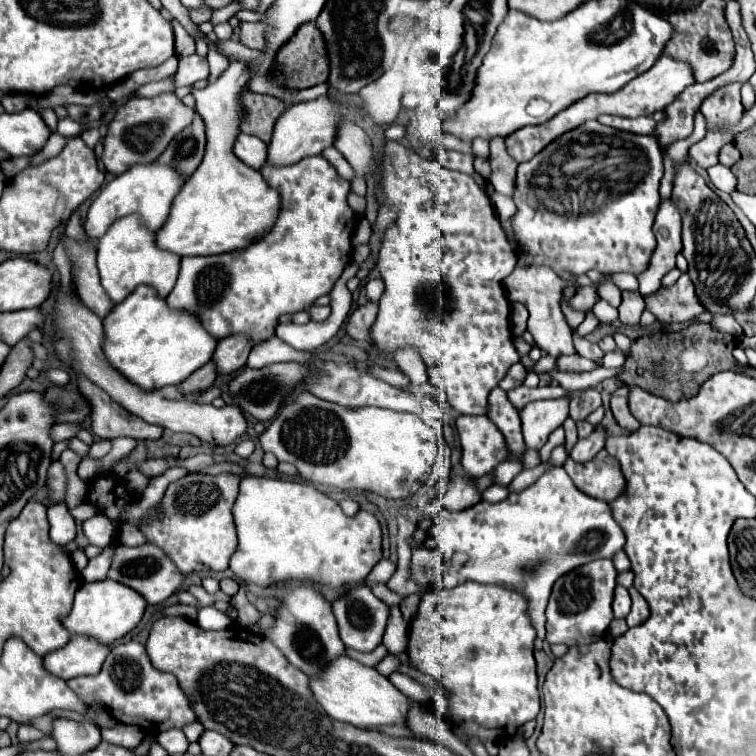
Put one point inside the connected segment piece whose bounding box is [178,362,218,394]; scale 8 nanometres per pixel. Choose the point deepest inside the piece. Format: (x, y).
(202, 379)

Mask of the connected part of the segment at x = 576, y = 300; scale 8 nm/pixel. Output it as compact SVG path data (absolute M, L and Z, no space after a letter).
M598 284L580 286L578 292L576 292L576 296L570 300L570 306L576 308L576 310L582 310L582 312L590 310L590 308L600 300L600 296L598 296L598 292L596 292L596 286L598 286Z

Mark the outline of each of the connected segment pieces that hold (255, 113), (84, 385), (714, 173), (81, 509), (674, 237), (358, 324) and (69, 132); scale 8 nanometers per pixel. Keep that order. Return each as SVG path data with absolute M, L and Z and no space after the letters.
M244 92L242 104L246 106L246 118L240 122L240 132L258 136L266 144L270 144L274 122L288 108L286 102L272 96L256 96L252 92Z
M78 378L78 388L92 404L92 432L98 438L112 440L118 436L130 436L136 440L158 440L162 436L164 428L134 418L134 414L122 410L122 406L118 406L118 402L114 402L104 390L98 390L94 382Z
M716 164L716 166L708 168L708 174L710 174L712 184L714 184L718 190L722 190L722 192L726 192L726 194L732 194L732 192L736 190L736 176L732 174L732 170L730 170L728 166Z
M82 503L81 505L70 509L69 512L75 520L79 521L85 521L96 514L95 508L88 503Z
M666 200L660 206L660 210L656 214L656 222L654 222L656 248L650 258L650 266L642 274L636 276L644 296L658 292L660 278L666 272L670 272L672 268L676 268L676 254L682 250L680 228L682 228L682 222L680 222L678 208L670 200Z
M366 302L364 306L356 308L356 310L350 314L350 318L348 318L346 334L352 336L354 340L366 340L366 342L370 342L368 330L370 330L370 326L374 324L376 314L378 314L378 302Z
M64 118L64 120L58 122L58 134L66 136L66 138L70 138L70 136L80 136L82 130L84 130L82 124L76 122L76 120L72 120L72 118Z

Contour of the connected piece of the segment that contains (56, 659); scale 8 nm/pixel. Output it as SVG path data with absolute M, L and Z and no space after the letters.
M74 636L62 650L44 656L44 666L58 678L70 680L74 676L98 674L106 654L110 654L110 646L94 642L94 638Z

